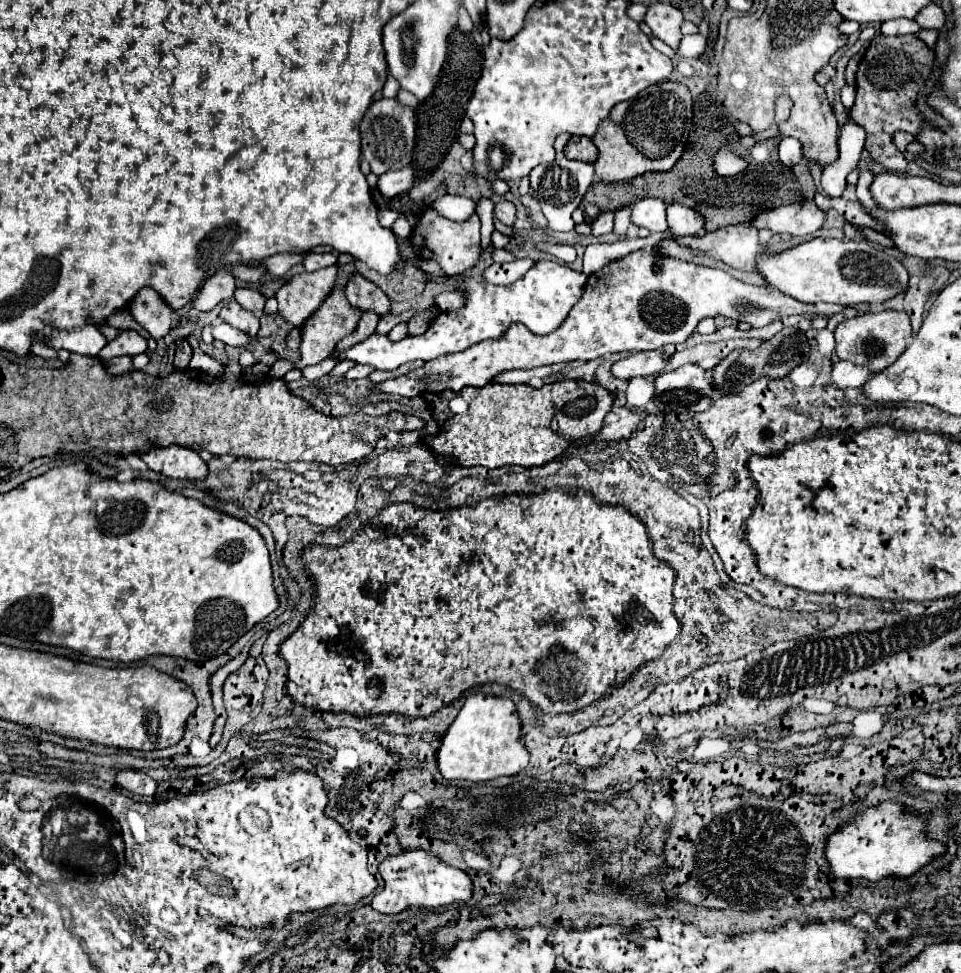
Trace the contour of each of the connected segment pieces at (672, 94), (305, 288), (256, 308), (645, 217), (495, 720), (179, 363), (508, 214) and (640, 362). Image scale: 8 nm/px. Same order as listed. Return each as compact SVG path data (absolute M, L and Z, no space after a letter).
M658 82L636 98L620 102L592 138L598 148L596 174L604 182L632 180L646 172L666 172L682 156L692 126L692 94L682 82Z
M338 264L316 272L304 272L304 274L292 276L276 292L278 312L296 328L300 328L304 320L310 318L314 310L318 310L318 306L334 288L336 270L338 270Z
M236 288L234 298L242 308L246 308L246 310L250 310L254 314L262 314L262 310L264 310L266 298L254 288Z
M644 198L638 200L632 206L632 222L636 226L644 226L650 232L666 232L668 222L666 222L666 208L662 200L656 198Z
M470 694L446 736L442 738L442 746L436 754L442 776L446 780L482 782L522 772L528 766L530 754L524 746L520 730L522 722L512 700L488 694Z
M181 338L176 341L176 353L174 357L174 368L176 370L184 370L188 368L189 362L193 353L187 353L187 348L190 350L190 346L187 346L188 342L186 338Z
M502 200L500 204L496 204L494 216L496 216L500 222L504 222L506 226L512 226L512 224L514 224L514 220L516 220L516 208L514 208L514 204L512 204L512 202Z
M662 350L652 352L636 352L612 366L612 374L616 378L636 378L636 376L656 376L668 364L668 356Z

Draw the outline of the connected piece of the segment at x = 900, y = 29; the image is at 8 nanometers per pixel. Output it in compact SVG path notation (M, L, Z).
M900 18L900 20L888 20L888 22L884 22L880 30L882 30L884 36L906 36L906 34L918 34L920 26L914 20Z

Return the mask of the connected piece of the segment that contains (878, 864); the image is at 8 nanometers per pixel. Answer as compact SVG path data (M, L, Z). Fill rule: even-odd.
M892 800L868 808L852 824L832 834L826 846L830 870L838 878L866 878L872 882L884 876L910 876L942 852L944 846L940 842L924 838L924 820L908 816L902 806Z

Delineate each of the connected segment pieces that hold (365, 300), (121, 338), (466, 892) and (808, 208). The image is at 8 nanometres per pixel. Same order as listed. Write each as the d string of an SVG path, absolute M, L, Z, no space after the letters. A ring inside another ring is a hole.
M362 274L350 276L344 292L348 302L360 310L372 310L378 316L384 316L390 312L388 296L376 284L366 280Z
M122 330L118 334L118 338L108 342L100 350L98 356L102 360L112 360L116 356L132 356L132 354L140 354L140 352L146 352L146 340L136 330Z
M424 850L414 852L400 852L398 856L390 856L378 866L380 876L384 878L384 890L376 894L370 902L370 906L384 914L398 914L410 906L422 906L422 908L438 908L448 906L452 902L464 902L472 896L472 882L470 878L444 864L438 856Z
M800 202L790 206L780 206L768 212L762 212L754 218L758 228L770 228L774 234L792 234L806 236L820 230L826 222L826 212L816 206L816 202Z

